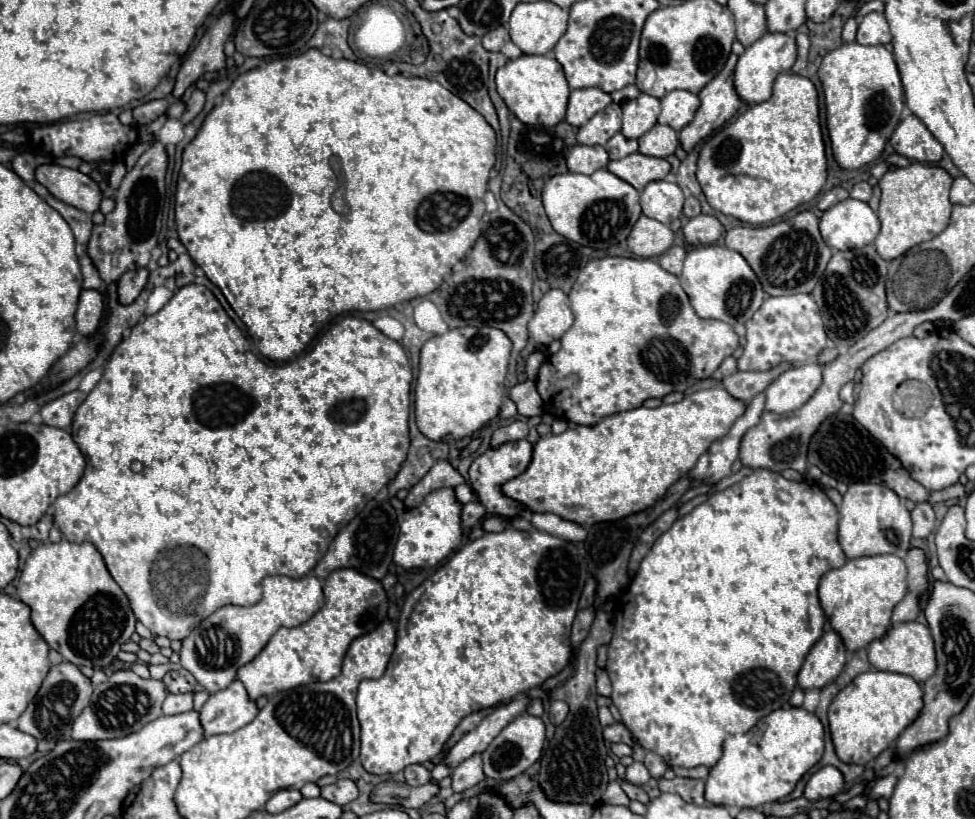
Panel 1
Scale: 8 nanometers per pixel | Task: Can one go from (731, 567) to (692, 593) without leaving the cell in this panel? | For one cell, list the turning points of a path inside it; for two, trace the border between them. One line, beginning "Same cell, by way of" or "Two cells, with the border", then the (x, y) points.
Same cell, by way of (716, 573), (710, 582)

